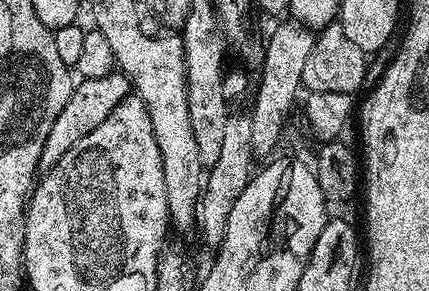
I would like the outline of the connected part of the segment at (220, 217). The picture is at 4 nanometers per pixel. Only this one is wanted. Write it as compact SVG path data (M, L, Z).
M228 115L225 122L225 139L221 145L221 155L217 157L217 162L213 162L206 169L203 195L199 202L197 226L199 230L203 230L203 240L211 247L211 250L218 249L222 244L225 238L225 226L229 226L229 213L233 211L237 198L241 198L241 190L245 190L245 186L253 175L250 133L250 115Z

